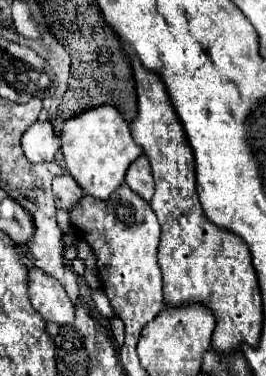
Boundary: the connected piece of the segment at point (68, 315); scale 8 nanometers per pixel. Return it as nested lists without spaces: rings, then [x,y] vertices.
[[[32,269],[28,275],[28,297],[44,323],[66,325],[74,321],[74,305],[64,287],[40,269]]]

